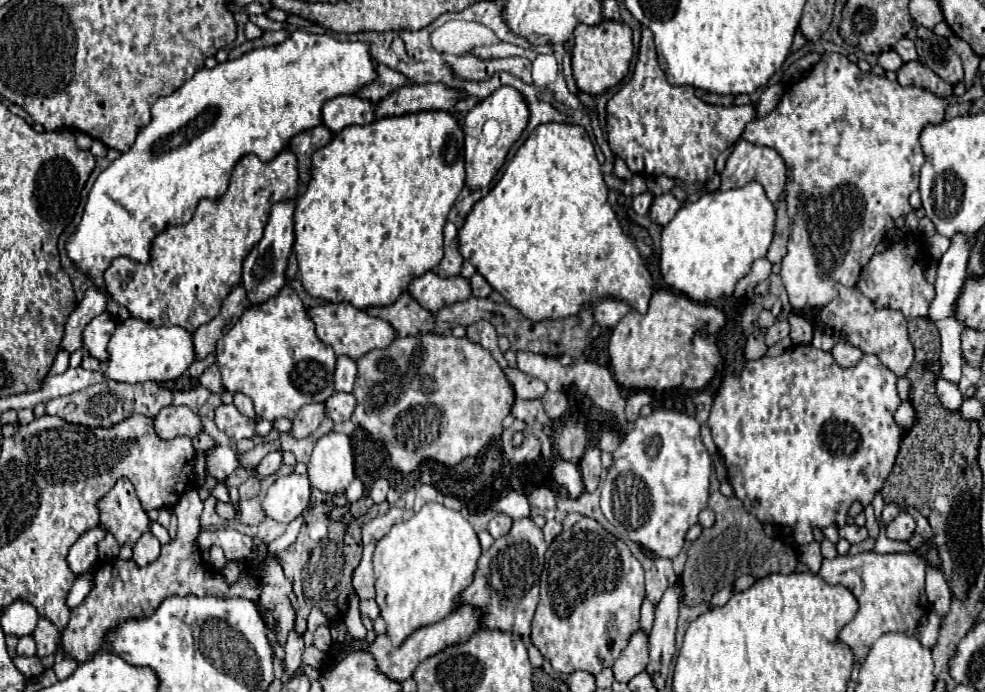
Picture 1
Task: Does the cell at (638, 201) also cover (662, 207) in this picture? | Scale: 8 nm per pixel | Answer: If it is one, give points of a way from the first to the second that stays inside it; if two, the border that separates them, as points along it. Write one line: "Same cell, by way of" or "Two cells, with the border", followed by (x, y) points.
Two cells, with the border (649, 214), (650, 207), (652, 206), (655, 197)

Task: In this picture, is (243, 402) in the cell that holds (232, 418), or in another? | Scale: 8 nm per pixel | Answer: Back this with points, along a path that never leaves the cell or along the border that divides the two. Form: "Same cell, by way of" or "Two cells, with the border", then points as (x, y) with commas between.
Two cells, with the border (233, 404), (238, 408), (238, 411), (240, 411), (240, 413), (243, 413), (248, 417), (257, 418)

